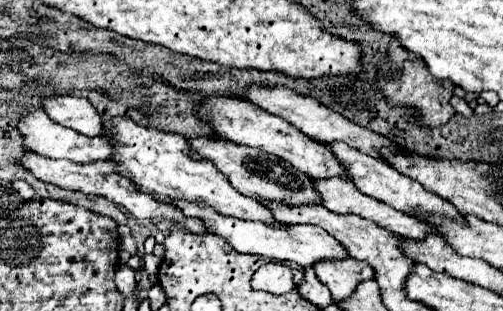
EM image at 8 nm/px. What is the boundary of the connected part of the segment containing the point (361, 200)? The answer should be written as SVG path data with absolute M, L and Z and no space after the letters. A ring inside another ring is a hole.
M334 177L334 179L314 181L314 187L316 187L316 191L322 195L324 207L330 209L330 211L334 211L334 213L340 213L340 215L352 213L352 215L366 217L366 219L378 223L380 227L386 227L388 231L394 231L394 233L398 233L398 235L402 235L402 237L406 237L406 239L416 239L416 241L420 241L422 237L426 237L428 233L438 233L438 231L434 229L434 225L428 225L426 221L420 221L420 219L416 219L416 217L412 217L412 215L404 215L404 213L396 211L394 207L390 207L390 205L386 205L386 203L382 203L382 201L378 201L378 199L372 199L372 197L364 195L362 191L358 191L356 185L352 185L352 181Z

